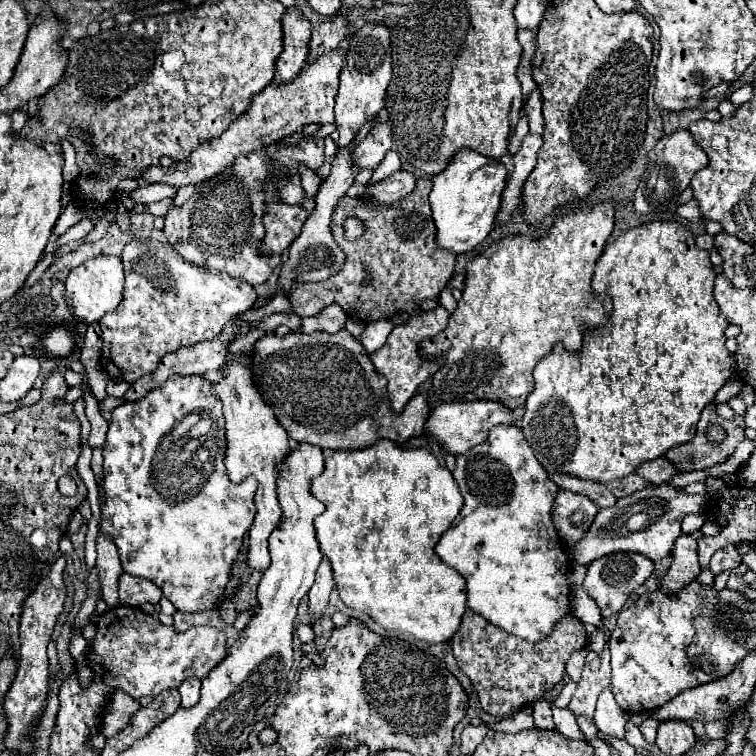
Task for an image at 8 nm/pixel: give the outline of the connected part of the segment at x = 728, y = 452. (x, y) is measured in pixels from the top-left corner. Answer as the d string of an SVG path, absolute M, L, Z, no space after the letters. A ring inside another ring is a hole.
M710 402L702 410L694 440L688 442L688 444L680 444L680 446L672 448L670 452L666 452L666 458L678 468L678 472L704 470L704 468L712 466L712 462L728 460L734 454L734 450L736 450L736 446L742 438L746 438L744 436L744 426L740 426L740 422L736 422L736 420L724 420L722 416L718 416L716 404ZM710 422L716 422L716 424L724 426L726 432L728 432L726 440L720 446L712 446L706 440L706 426Z

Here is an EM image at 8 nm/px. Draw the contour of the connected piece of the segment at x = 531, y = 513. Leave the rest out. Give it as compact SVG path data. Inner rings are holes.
M494 426L486 442L458 456L452 474L464 496L464 506L454 524L438 540L438 556L446 566L466 578L466 606L472 612L508 634L528 642L542 640L552 632L554 624L570 612L570 586L566 584L566 572L572 562L560 546L562 540L550 518L558 486L534 458L534 452L518 426Z

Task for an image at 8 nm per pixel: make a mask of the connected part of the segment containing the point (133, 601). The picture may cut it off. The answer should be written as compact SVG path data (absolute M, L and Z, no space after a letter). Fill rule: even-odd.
M130 574L120 576L118 594L120 594L120 602L126 606L140 606L144 602L158 604L158 600L162 598L162 592L150 580L136 578Z

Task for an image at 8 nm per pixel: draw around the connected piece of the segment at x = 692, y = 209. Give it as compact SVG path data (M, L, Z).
M690 200L686 204L682 204L678 208L678 214L690 222L700 222L700 210L698 210L698 202L696 200Z

